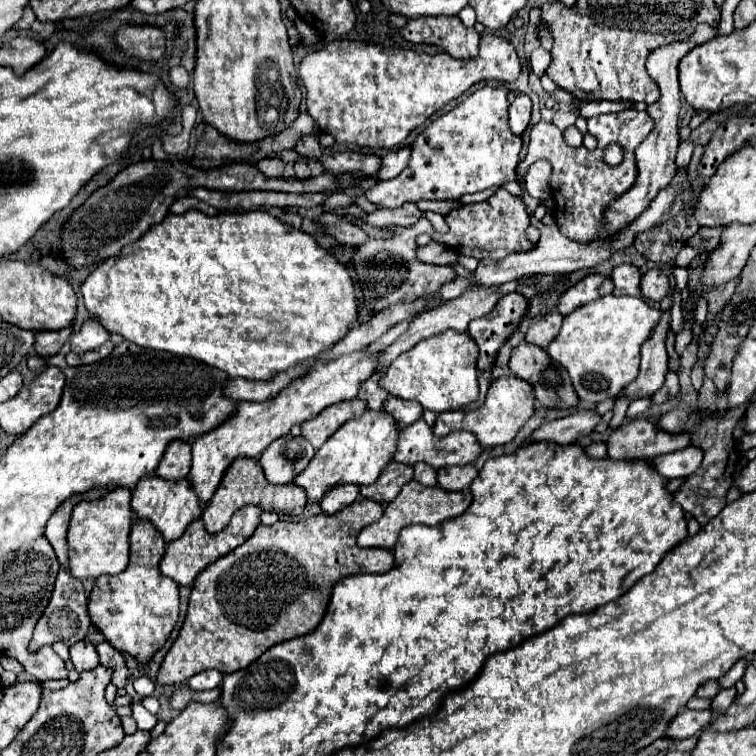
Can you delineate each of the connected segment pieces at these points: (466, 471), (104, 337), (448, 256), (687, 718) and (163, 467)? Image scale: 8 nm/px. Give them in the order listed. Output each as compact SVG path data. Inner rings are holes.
M474 465L442 467L442 471L438 471L438 485L446 491L464 491L470 487L476 475L478 475L478 469Z
M84 321L84 325L80 327L80 331L76 331L70 337L70 345L74 353L86 353L90 349L100 347L104 341L108 341L108 331L96 323L96 321Z
M428 243L428 245L418 245L416 253L420 261L424 263L434 263L434 265L454 265L456 263L456 249L440 245L440 243Z
M684 709L684 711L680 711L680 713L670 721L670 727L666 729L668 733L666 733L664 737L666 737L666 739L674 739L674 741L688 739L688 737L696 735L698 731L702 731L712 719L714 719L714 717L712 717L710 709L708 709L708 711L690 711L690 709Z
M174 439L170 447L166 447L166 455L162 463L156 467L156 473L164 479L182 479L190 473L190 443L182 439Z

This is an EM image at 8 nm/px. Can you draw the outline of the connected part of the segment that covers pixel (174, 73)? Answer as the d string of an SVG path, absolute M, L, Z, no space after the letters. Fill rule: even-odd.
M174 67L170 71L171 85L176 89L186 89L190 83L190 76L183 67Z

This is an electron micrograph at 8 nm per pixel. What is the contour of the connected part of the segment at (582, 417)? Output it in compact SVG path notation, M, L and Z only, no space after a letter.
M576 411L568 417L544 423L542 427L534 429L532 435L524 443L538 443L538 441L550 441L556 445L570 445L578 437L592 433L592 429L600 423L600 415L594 411Z

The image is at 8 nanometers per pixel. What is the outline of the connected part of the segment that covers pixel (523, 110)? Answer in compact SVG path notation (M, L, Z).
M518 95L514 103L510 105L510 127L514 127L516 135L522 135L524 129L530 123L530 97L528 95Z

